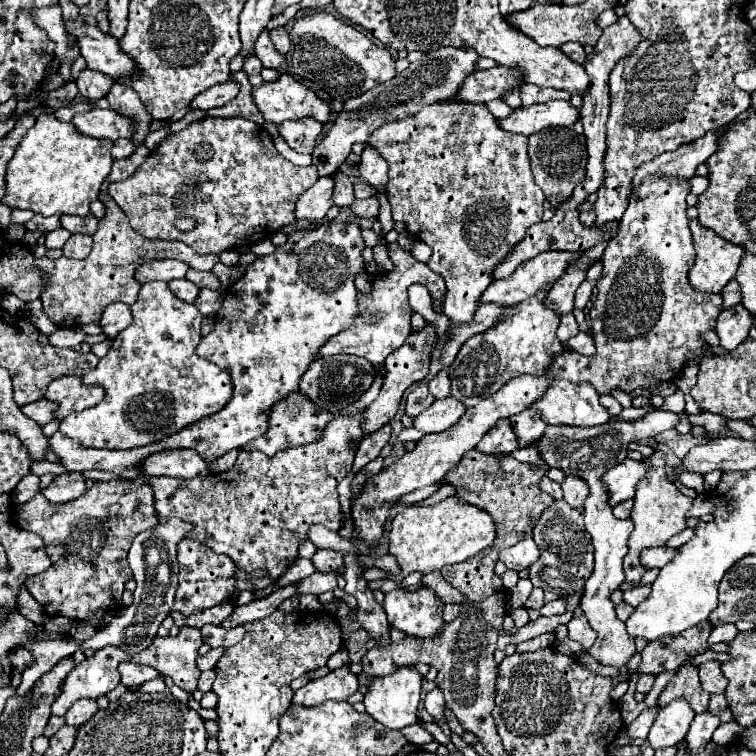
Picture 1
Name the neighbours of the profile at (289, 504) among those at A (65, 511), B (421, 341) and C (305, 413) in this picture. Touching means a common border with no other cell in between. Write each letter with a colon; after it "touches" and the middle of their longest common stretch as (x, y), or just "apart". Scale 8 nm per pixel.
A: touches (152, 494)
B: touches (360, 425)
C: touches (288, 449)

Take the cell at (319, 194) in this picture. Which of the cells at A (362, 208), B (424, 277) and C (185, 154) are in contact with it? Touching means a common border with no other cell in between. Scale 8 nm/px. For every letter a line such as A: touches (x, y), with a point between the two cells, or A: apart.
A: apart
B: apart
C: touches (300, 195)

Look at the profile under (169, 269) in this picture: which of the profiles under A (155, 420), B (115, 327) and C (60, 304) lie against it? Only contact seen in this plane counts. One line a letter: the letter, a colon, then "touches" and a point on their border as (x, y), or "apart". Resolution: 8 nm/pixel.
A: touches (154, 280)
B: apart
C: touches (158, 259)

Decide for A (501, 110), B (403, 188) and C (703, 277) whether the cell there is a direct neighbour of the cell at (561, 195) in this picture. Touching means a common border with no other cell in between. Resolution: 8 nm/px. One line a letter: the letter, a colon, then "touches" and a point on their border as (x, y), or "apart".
A: apart
B: touches (531, 171)
C: apart

